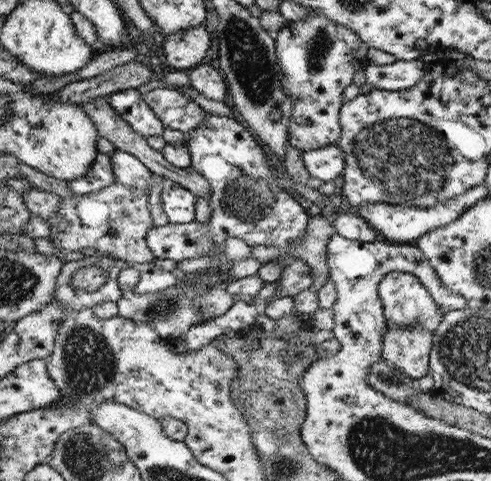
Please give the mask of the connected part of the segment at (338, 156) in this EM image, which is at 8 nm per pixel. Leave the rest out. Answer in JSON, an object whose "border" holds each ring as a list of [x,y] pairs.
{"border":[[[337,143],[302,152],[302,158],[309,175],[323,182],[339,181],[346,169],[345,150]]]}

